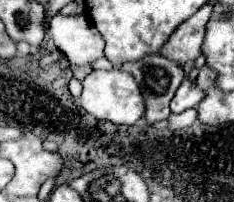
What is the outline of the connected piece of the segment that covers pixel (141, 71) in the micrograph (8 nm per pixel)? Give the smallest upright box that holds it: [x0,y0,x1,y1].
[122,55,186,125]

